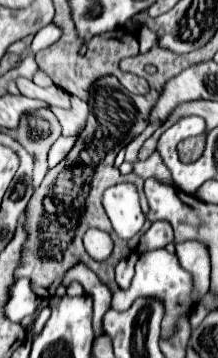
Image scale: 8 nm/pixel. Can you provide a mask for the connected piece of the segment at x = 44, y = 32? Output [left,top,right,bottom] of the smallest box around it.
[31,22,61,52]

